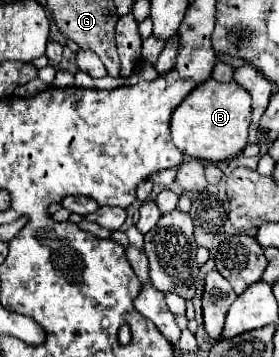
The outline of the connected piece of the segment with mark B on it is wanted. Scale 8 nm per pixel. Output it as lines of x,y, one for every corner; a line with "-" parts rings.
215,79
205,81
193,89
185,101
173,111
171,137
175,147
191,159
207,163
219,163
235,157
247,147
251,125
251,95
243,91
235,81
217,83

